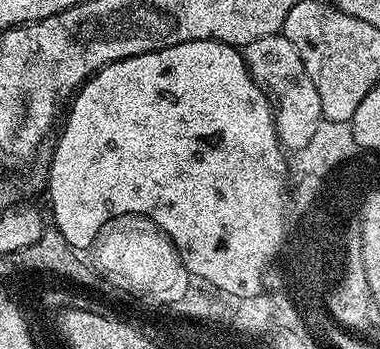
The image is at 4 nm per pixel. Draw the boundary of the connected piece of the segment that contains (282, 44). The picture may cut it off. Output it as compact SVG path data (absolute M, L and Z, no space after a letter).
M277 33L264 35L264 39L256 39L256 43L248 43L244 47L244 56L252 79L262 88L262 93L270 103L282 105L282 134L278 136L278 141L283 150L295 151L307 146L324 118L320 95L316 95L316 86L312 84L312 79L308 79L308 71L304 71L300 51L296 51L286 37Z

